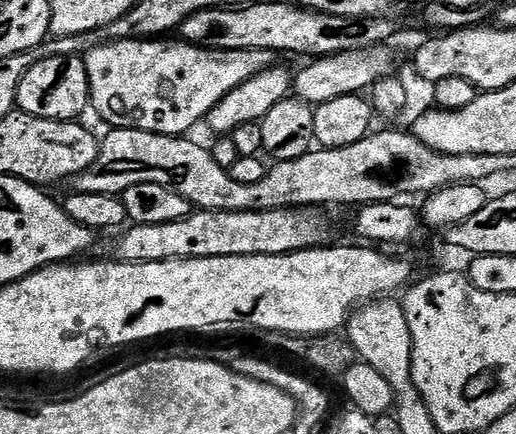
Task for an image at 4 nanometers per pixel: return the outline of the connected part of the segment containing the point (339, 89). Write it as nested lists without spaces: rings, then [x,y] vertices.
[[[385,44],[373,45],[370,49],[333,53],[331,57],[319,57],[303,64],[306,66],[292,77],[293,96],[317,107],[344,95],[365,94],[376,82],[387,80],[393,74],[390,72],[394,69],[394,57],[386,49],[389,48]]]

